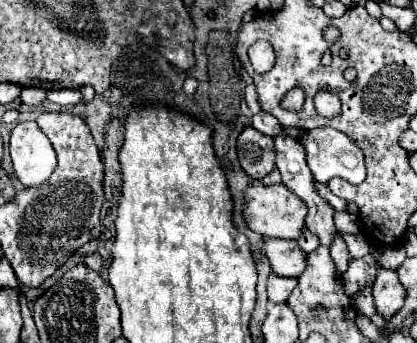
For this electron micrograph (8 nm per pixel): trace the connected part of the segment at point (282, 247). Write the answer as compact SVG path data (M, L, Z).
M265 240L263 252L277 276L297 278L307 268L307 254L295 240Z

